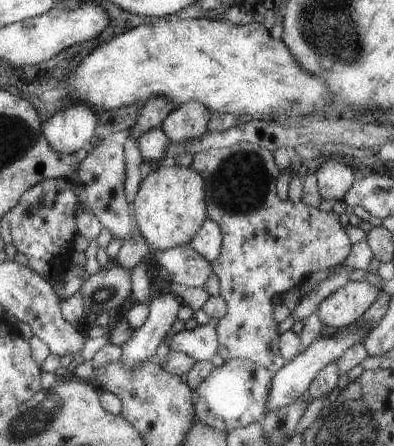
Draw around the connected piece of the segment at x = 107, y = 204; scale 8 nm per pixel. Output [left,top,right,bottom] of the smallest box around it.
[73,142,139,241]

